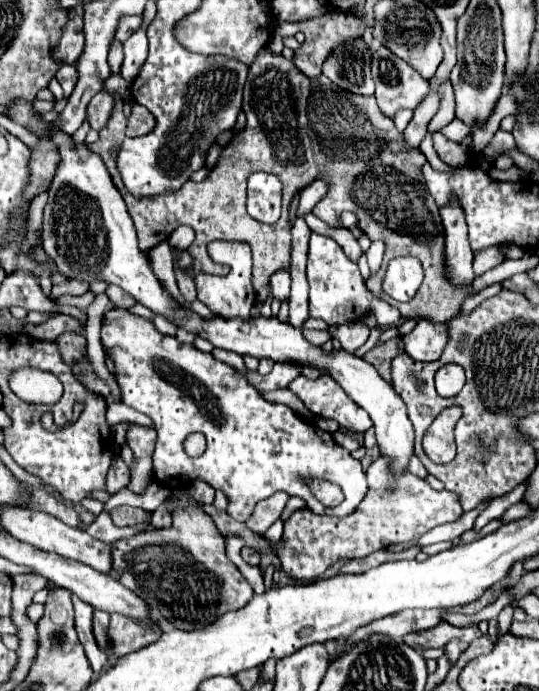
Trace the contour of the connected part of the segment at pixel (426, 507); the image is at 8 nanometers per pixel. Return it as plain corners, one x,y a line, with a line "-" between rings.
378,457
368,467
368,493
348,517
324,517
300,509
284,523
284,537
274,545
282,569
296,581
314,581
340,559
366,557
392,543
406,543
422,537
436,525
452,523
462,515
458,493
436,491
424,479
404,473
398,479
390,471
390,459

